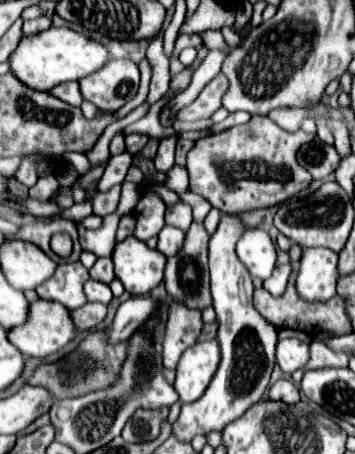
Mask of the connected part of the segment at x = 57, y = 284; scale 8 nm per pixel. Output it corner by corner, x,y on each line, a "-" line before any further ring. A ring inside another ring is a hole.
72,262
72,266
58,266
54,276
50,276
44,284
40,284
40,288
36,288
36,294
40,298
56,300
68,310
74,310
86,304
82,286
88,278
88,270
80,262

